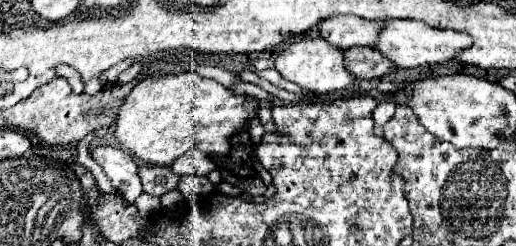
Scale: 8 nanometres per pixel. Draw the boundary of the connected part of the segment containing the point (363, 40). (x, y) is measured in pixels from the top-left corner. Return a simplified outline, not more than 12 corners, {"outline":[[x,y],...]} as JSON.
{"outline":[[358,16],[318,22],[326,42],[344,50],[372,46],[382,22]]}

